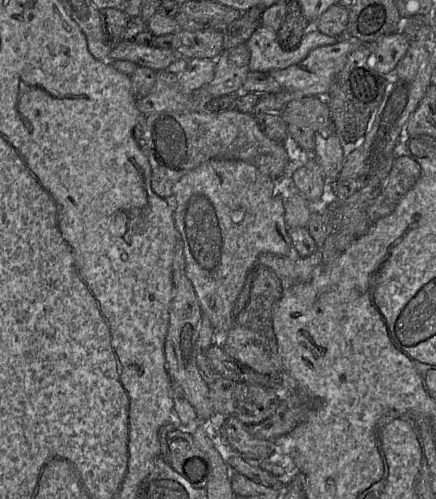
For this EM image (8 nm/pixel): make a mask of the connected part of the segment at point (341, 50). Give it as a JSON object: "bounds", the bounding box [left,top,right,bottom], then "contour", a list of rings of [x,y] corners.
{"bounds":[268,37,364,103],"contour":[[[343,37],[338,39],[339,41],[335,44],[312,49],[298,64],[268,72],[283,89],[281,94],[275,95],[280,95],[285,103],[291,99],[305,96],[326,97],[335,76],[344,67],[347,56],[361,44],[364,44],[355,38]]]}

